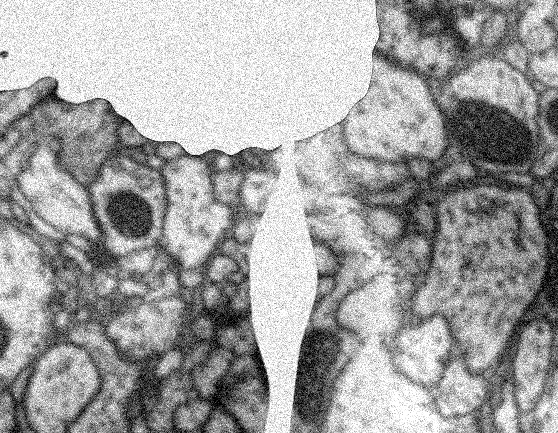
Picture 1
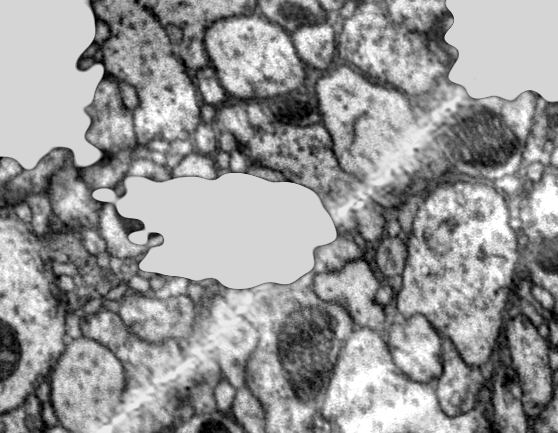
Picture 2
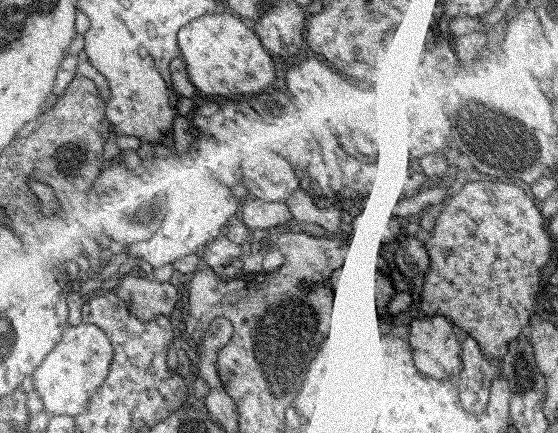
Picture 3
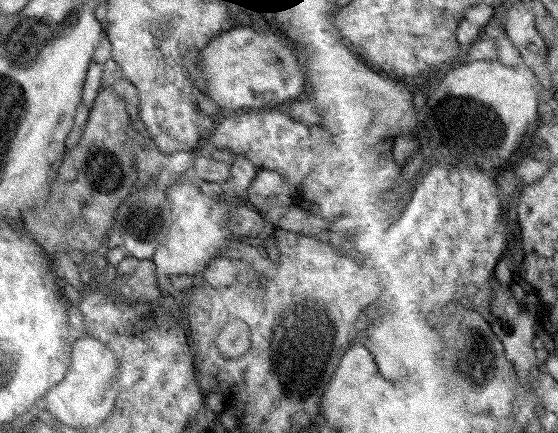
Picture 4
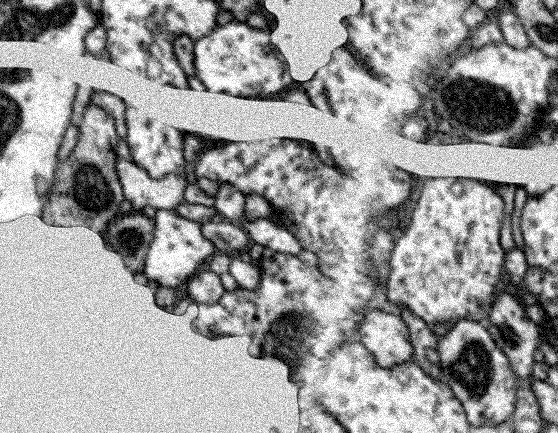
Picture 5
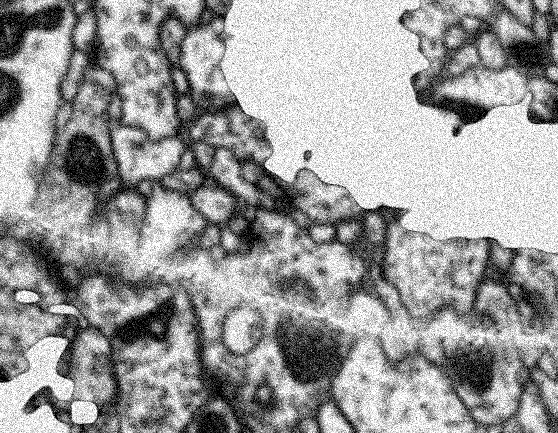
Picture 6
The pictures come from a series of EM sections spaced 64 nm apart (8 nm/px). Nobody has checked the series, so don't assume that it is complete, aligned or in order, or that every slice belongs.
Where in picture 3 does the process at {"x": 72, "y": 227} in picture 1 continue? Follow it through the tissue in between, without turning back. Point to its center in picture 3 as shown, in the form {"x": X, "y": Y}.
{"x": 46, "y": 197}

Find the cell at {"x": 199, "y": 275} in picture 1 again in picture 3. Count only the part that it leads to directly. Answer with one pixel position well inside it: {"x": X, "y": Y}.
{"x": 187, "y": 266}

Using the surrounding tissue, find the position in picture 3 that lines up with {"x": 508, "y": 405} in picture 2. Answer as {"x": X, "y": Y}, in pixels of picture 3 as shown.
{"x": 529, "y": 408}

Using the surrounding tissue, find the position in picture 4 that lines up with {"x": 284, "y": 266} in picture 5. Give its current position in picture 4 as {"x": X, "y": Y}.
{"x": 295, "y": 245}

